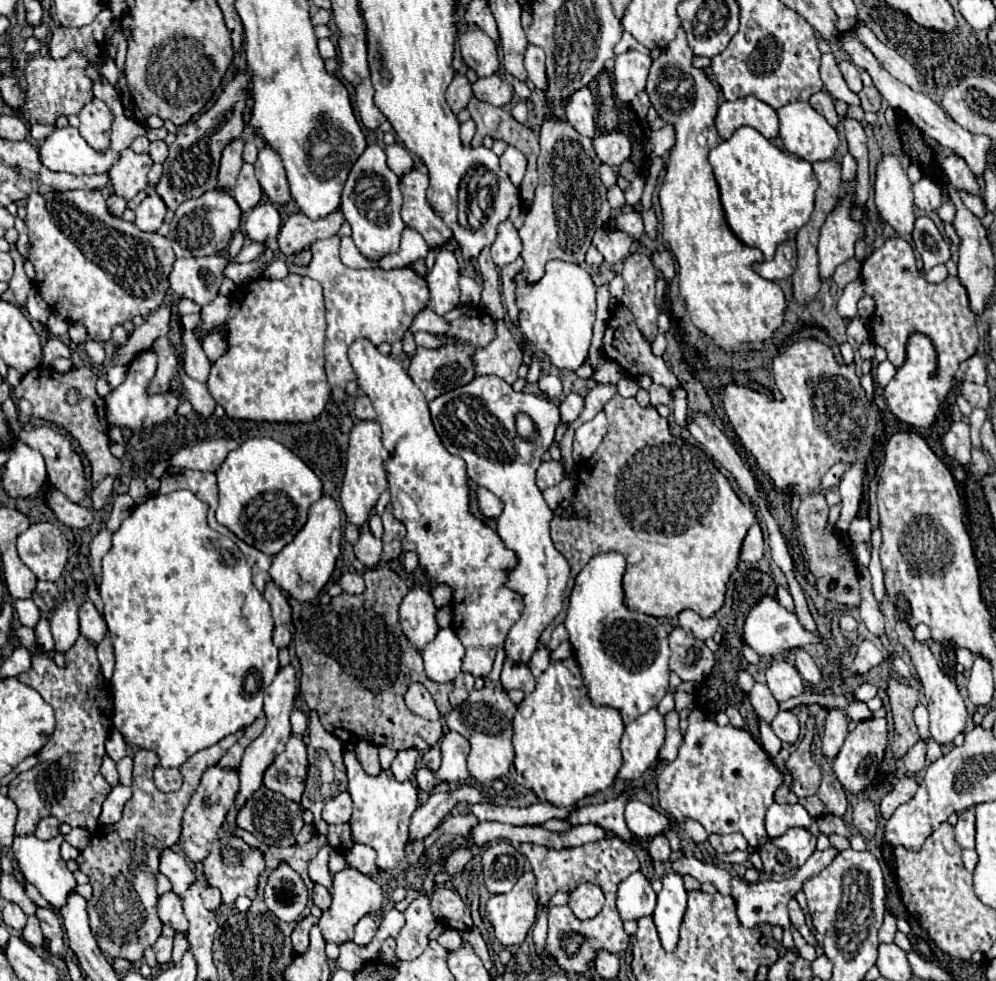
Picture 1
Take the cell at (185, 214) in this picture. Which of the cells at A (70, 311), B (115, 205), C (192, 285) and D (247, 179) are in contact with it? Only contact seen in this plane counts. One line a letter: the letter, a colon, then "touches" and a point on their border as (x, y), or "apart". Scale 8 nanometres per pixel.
A: touches (172, 246)
B: apart
C: touches (199, 256)
D: touches (237, 203)

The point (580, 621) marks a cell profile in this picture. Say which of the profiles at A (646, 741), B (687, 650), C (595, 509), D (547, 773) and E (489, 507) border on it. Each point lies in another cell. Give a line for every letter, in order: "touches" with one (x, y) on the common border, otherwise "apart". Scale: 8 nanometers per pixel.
A: touches (640, 715)
B: touches (670, 650)
C: touches (622, 582)
D: touches (590, 697)
E: apart

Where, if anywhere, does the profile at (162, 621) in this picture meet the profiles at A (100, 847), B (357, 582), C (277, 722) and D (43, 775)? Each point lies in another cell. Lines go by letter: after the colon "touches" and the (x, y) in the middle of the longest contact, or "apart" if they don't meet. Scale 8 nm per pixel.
A: touches (210, 745)
B: apart
C: touches (265, 687)
D: touches (112, 703)

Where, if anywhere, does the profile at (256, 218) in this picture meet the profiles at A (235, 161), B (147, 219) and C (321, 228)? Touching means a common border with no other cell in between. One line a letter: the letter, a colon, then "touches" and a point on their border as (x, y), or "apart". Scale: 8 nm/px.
A: apart
B: apart
C: touches (279, 230)

